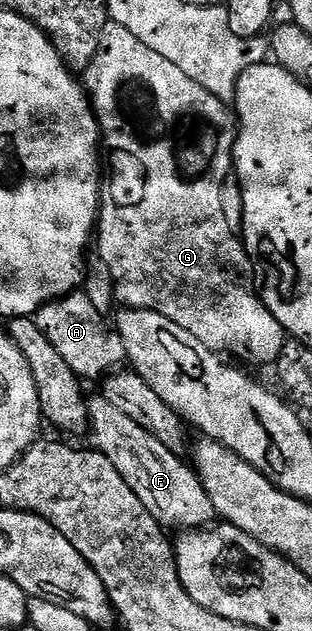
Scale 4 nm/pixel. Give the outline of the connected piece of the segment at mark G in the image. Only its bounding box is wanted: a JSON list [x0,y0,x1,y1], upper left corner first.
[83,24,287,367]

